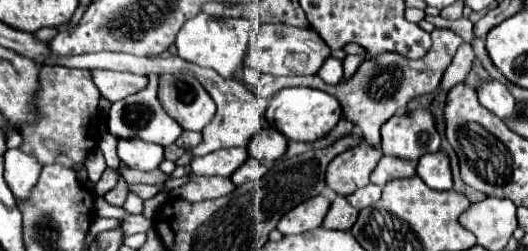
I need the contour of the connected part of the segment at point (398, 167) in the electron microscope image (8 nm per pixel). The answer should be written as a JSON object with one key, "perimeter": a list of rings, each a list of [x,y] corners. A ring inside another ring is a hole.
{"perimeter":[[[382,156],[378,166],[374,168],[370,182],[384,186],[390,180],[396,178],[410,178],[416,174],[416,160],[404,160],[404,158],[396,158],[396,156]]]}

